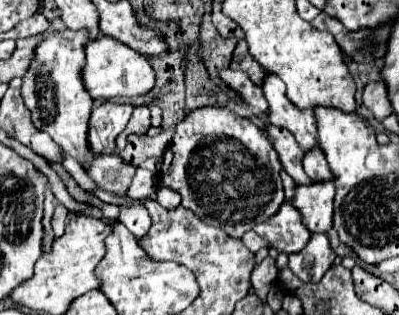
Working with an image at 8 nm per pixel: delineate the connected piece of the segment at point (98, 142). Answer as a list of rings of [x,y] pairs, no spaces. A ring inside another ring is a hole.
[[[103,102],[93,108],[89,120],[89,146],[93,152],[113,152],[115,138],[131,118],[131,104]]]

